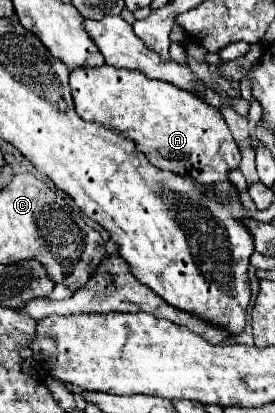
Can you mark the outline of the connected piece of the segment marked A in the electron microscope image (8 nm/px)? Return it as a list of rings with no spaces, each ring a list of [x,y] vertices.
[[[110,65],[72,71],[70,89],[76,113],[84,121],[96,121],[108,129],[116,129],[120,135],[134,141],[136,149],[158,169],[168,169],[204,185],[214,185],[228,181],[228,173],[240,167],[240,149],[224,117],[218,109],[188,91],[166,81],[148,79],[138,71]]]

